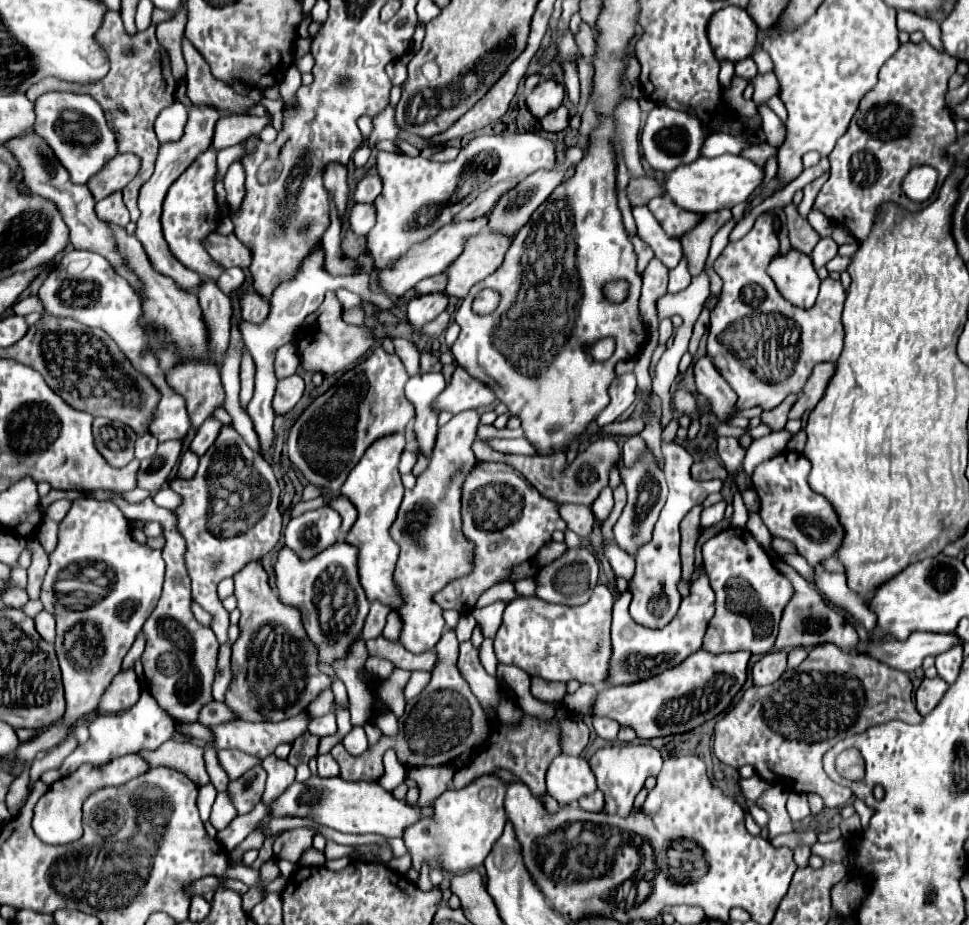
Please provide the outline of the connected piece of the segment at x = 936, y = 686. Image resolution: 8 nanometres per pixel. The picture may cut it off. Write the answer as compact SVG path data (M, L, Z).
M923 678L921 686L917 688L915 700L917 700L917 710L921 716L929 714L929 710L933 710L933 706L937 706L937 702L943 698L943 694L947 692L949 684L945 680L937 678Z

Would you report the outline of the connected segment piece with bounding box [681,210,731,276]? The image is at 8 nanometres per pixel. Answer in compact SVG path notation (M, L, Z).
M719 210L713 214L703 214L695 228L681 236L683 254L689 260L691 276L699 276L705 268L705 260L709 254L713 234L731 218L731 210Z

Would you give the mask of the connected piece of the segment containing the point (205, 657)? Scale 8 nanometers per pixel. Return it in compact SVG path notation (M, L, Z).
M113 498L113 502L123 510L123 514L131 518L147 518L155 520L163 526L165 532L165 584L163 594L159 598L157 608L151 612L143 626L145 634L145 650L141 656L145 680L149 684L149 692L157 698L159 706L179 722L195 722L201 710L201 694L211 694L213 674L215 674L215 658L217 658L217 638L211 628L199 624L191 612L191 594L189 594L189 574L185 570L185 540L177 530L177 518L173 510L159 508L153 500L145 500L141 504L129 504L121 498Z

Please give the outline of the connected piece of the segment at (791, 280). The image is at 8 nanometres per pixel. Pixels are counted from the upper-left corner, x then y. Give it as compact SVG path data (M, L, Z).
M789 250L785 256L775 256L767 268L767 274L773 278L781 296L793 306L815 306L821 280L807 254Z

